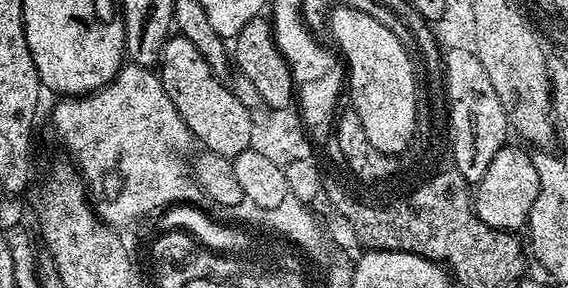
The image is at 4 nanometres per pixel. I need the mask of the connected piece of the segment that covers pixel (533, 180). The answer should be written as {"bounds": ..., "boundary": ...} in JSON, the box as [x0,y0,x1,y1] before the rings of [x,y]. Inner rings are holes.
{"bounds":[474,144,538,232],"boundary":[[[505,144],[490,160],[490,168],[486,168],[486,176],[475,183],[474,205],[476,215],[490,228],[516,232],[527,227],[530,208],[534,208],[534,200],[538,200],[538,171],[534,169],[532,154],[519,150],[513,144]]]}

